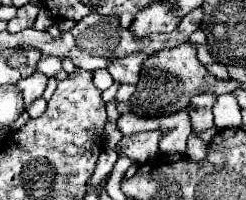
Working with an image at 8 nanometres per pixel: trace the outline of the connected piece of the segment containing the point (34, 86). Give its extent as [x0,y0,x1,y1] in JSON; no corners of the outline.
[17,71,47,109]

